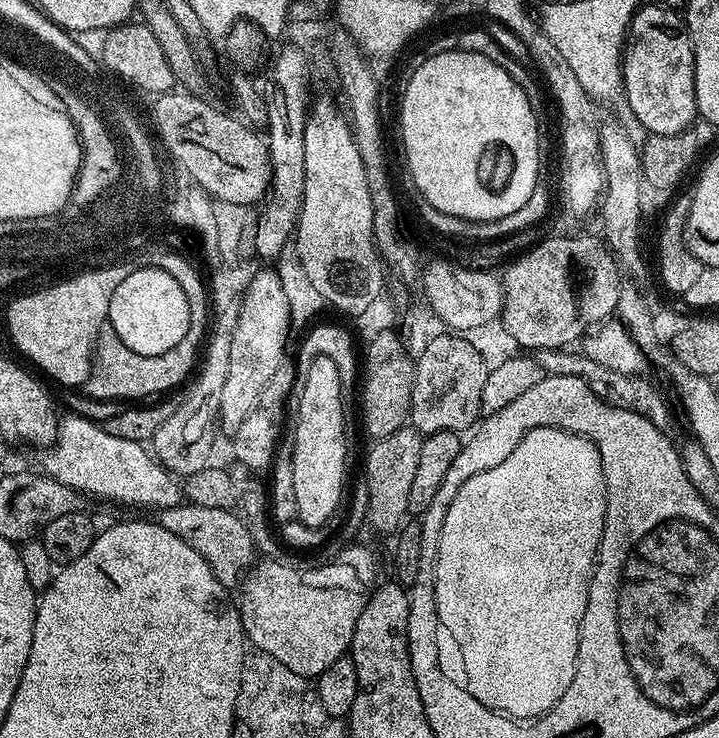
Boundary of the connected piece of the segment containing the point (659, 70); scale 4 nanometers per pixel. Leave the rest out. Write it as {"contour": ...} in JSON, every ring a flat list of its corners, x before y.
{"contour":[[655,2,637,7,632,15,632,24,628,27,628,38,624,45,622,57,624,70,623,103,628,103,632,116,645,128,645,133,661,136,678,134,692,127,697,119,696,87,694,86,694,50,692,39,688,37,686,20,675,8,663,8]]}

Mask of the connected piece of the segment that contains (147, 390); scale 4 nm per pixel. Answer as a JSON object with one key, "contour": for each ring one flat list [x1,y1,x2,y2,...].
{"contour":[[104,325,93,348,92,373,82,386,83,393,94,397,101,402,105,400,132,400,134,398,146,398,148,396,160,396,164,394,164,360,168,351,163,354,144,355,135,354,111,328]]}

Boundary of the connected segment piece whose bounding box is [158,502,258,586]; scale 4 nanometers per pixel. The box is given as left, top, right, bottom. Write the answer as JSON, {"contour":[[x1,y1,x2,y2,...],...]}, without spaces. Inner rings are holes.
{"contour":[[181,502,169,508,159,509,158,523,166,530,170,530,170,534,178,534,178,538,182,538,186,546,194,546,194,550,202,554,210,570,214,570,218,582,225,586,239,585,257,559,258,551,250,530,229,509]]}

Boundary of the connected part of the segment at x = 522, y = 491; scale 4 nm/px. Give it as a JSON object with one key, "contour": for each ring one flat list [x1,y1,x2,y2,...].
{"contour":[[563,428,530,430,499,466,494,466,494,470,482,470,482,474,474,474,474,478,470,478,470,482,466,482,466,486,462,486,462,490,454,494,454,502,450,502,450,510,446,510,446,522,442,522,438,538,434,598,441,629,447,635,449,632,460,647,460,660,464,663,463,683,468,693,482,702,482,706,509,718,531,720,549,712,570,686,570,678,574,678,576,669,580,627,586,614,588,584,592,581,592,569,596,566,596,554,600,551,607,509,608,491,604,485,600,451,585,436,565,432]]}

